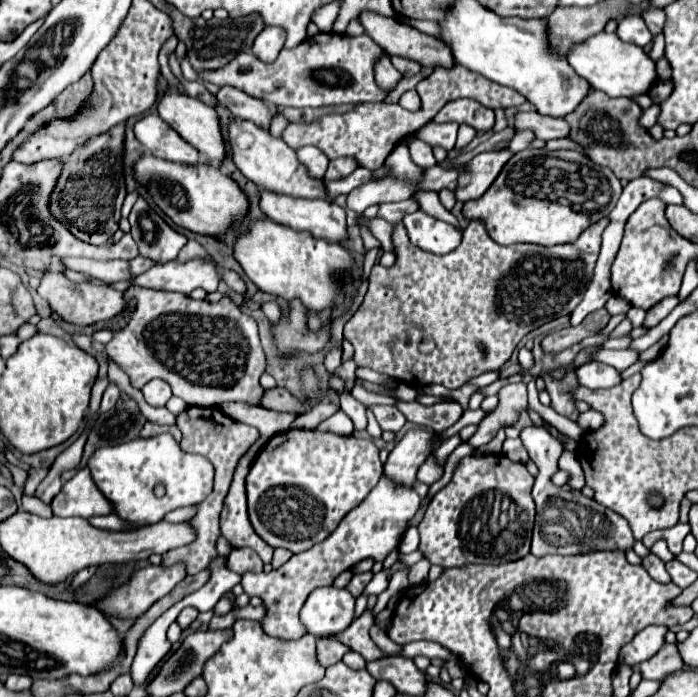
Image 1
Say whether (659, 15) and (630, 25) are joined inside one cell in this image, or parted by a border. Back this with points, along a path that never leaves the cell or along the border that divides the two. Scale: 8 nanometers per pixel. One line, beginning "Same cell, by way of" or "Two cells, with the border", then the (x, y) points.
Two cells, with the border (641, 15), (643, 17), (643, 20), (646, 22), (647, 28), (649, 28), (651, 34), (653, 34), (654, 37)

